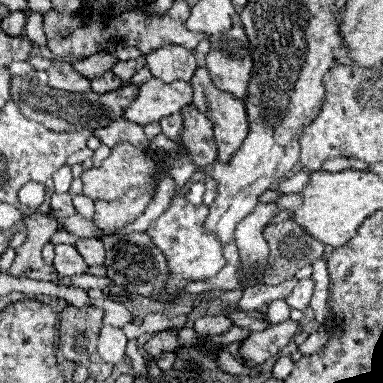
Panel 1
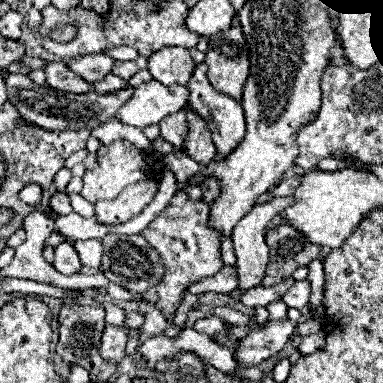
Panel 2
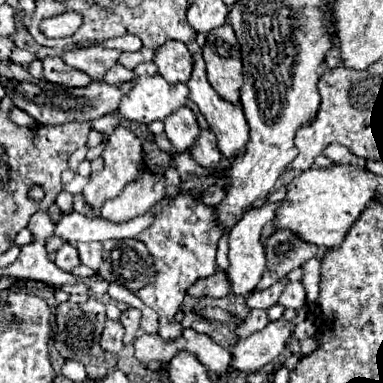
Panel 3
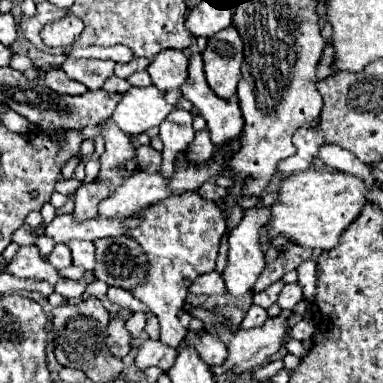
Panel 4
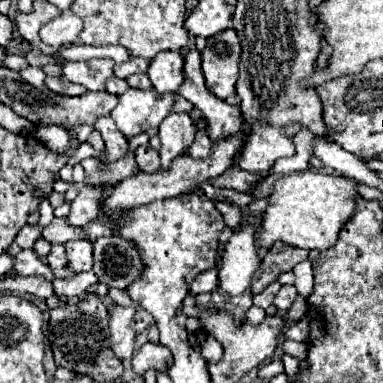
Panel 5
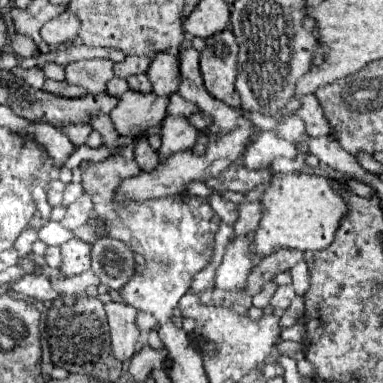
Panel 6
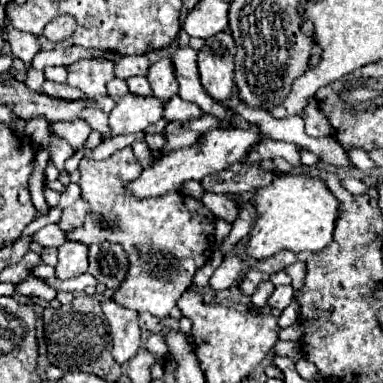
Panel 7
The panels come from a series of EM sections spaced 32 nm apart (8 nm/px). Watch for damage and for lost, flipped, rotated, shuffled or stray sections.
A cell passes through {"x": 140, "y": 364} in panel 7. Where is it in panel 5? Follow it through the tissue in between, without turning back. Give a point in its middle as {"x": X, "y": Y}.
{"x": 153, "y": 357}

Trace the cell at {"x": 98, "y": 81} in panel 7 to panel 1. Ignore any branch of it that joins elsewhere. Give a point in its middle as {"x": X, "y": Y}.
{"x": 93, "y": 67}

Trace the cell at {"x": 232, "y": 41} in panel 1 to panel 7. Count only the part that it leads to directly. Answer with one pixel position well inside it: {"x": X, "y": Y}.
{"x": 217, "y": 59}

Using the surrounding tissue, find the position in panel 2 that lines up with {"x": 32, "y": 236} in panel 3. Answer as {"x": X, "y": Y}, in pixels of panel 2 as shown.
{"x": 27, "y": 235}

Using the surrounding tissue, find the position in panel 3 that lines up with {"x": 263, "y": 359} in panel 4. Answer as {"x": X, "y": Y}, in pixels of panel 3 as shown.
{"x": 264, "y": 363}

